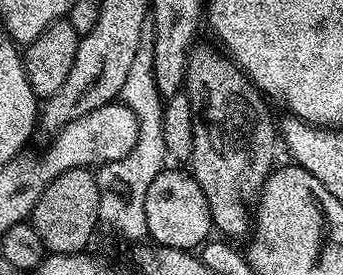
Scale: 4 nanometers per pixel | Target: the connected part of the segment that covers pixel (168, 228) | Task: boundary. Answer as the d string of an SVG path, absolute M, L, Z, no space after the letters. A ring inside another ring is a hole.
M165 169L153 177L149 193L145 193L145 225L148 236L161 245L189 252L202 248L212 234L213 224L209 201L205 201L201 185L197 185L197 181L186 170Z

